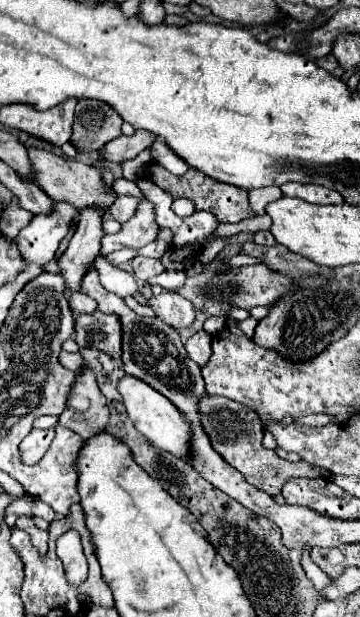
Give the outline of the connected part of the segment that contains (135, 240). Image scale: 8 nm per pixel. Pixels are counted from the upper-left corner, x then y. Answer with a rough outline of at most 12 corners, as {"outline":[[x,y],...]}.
{"outline":[[151,201],[119,233],[103,237],[99,253],[137,249],[155,241],[159,225]]}

